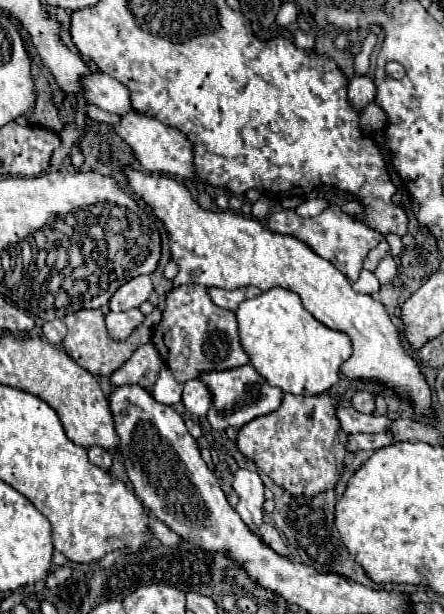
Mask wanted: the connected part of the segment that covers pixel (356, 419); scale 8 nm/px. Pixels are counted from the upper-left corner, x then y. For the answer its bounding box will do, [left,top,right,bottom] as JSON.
[335,407,391,433]

